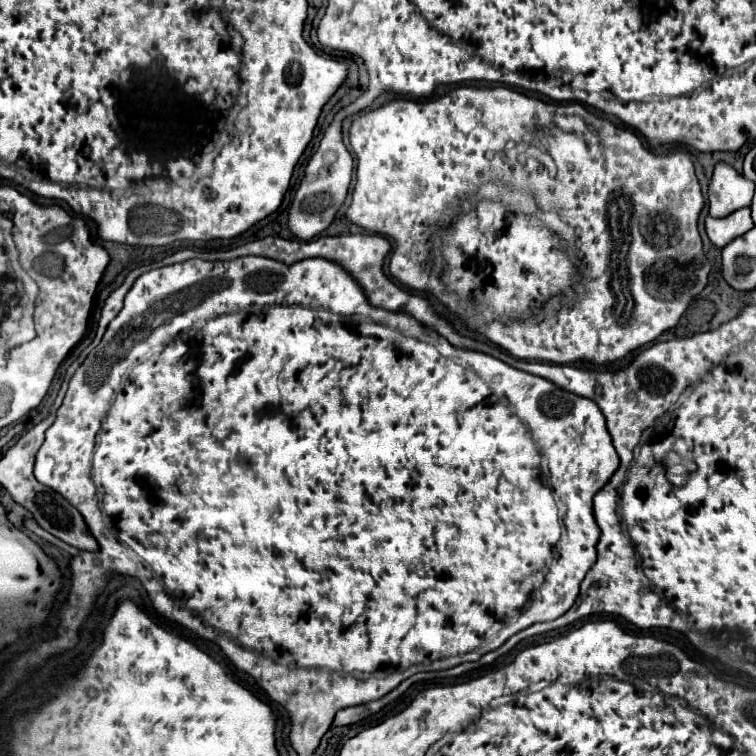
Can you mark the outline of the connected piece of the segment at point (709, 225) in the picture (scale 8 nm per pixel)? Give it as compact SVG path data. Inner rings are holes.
M741 208L741 210L729 214L725 218L719 218L719 220L715 220L711 216L707 216L707 220L705 220L707 236L719 250L723 246L727 246L731 240L749 232L753 226L755 224L751 220L751 210L749 208Z

